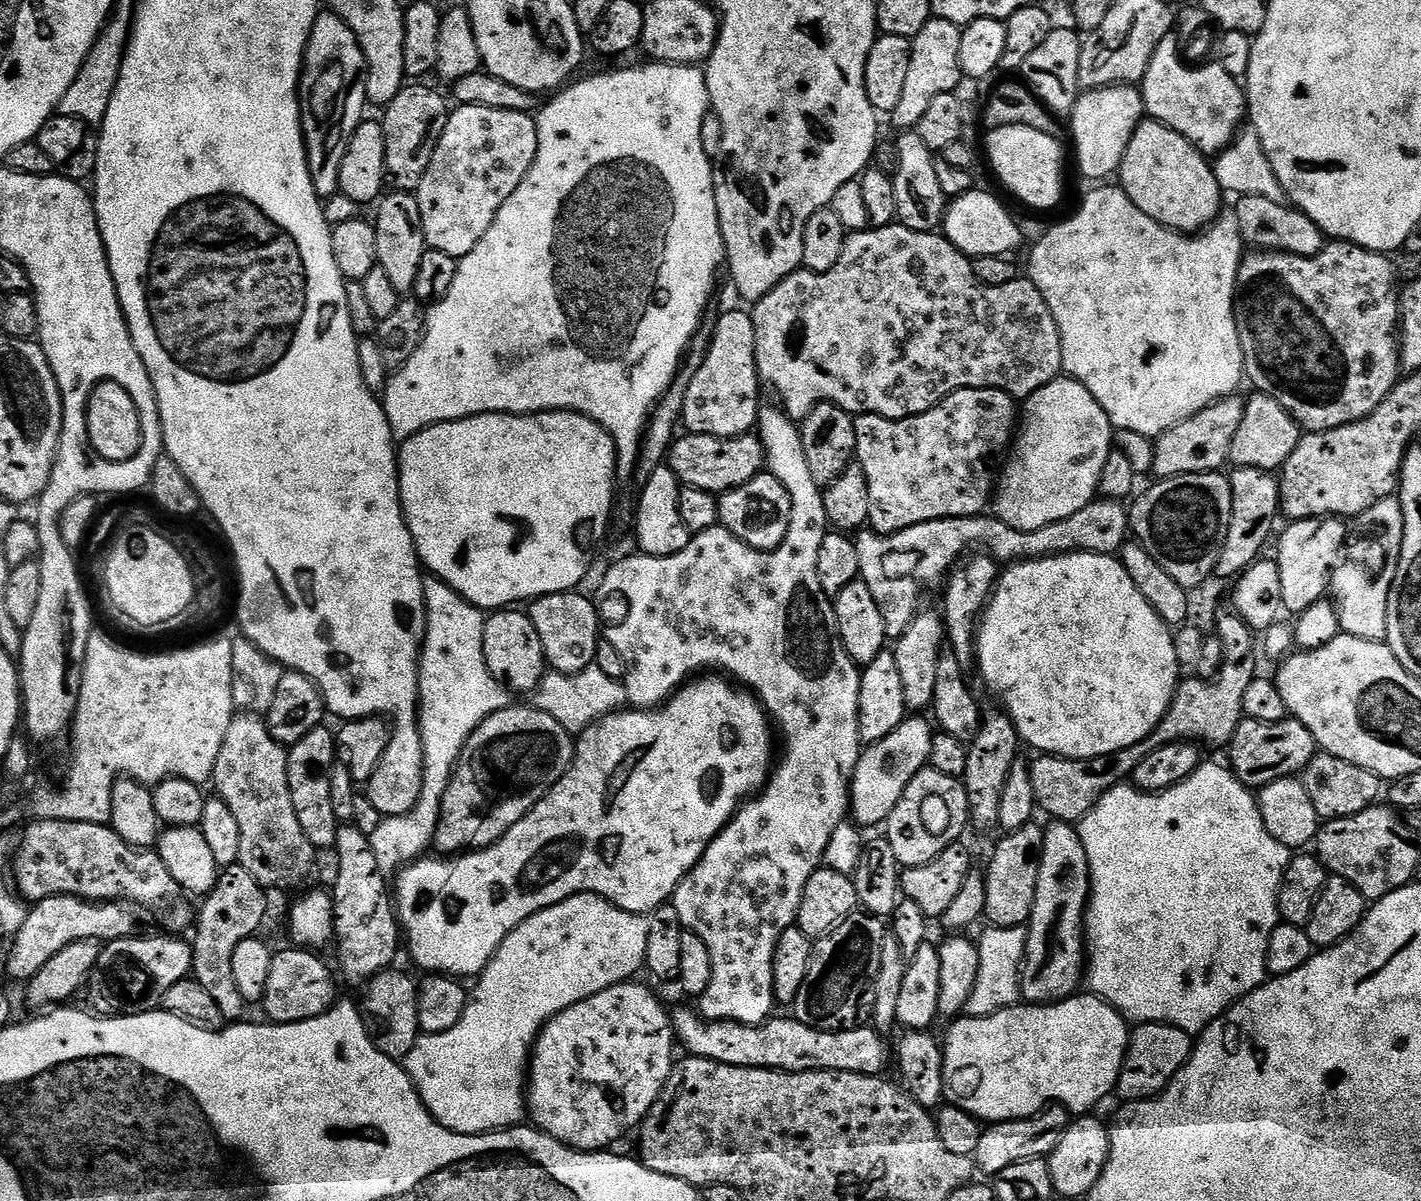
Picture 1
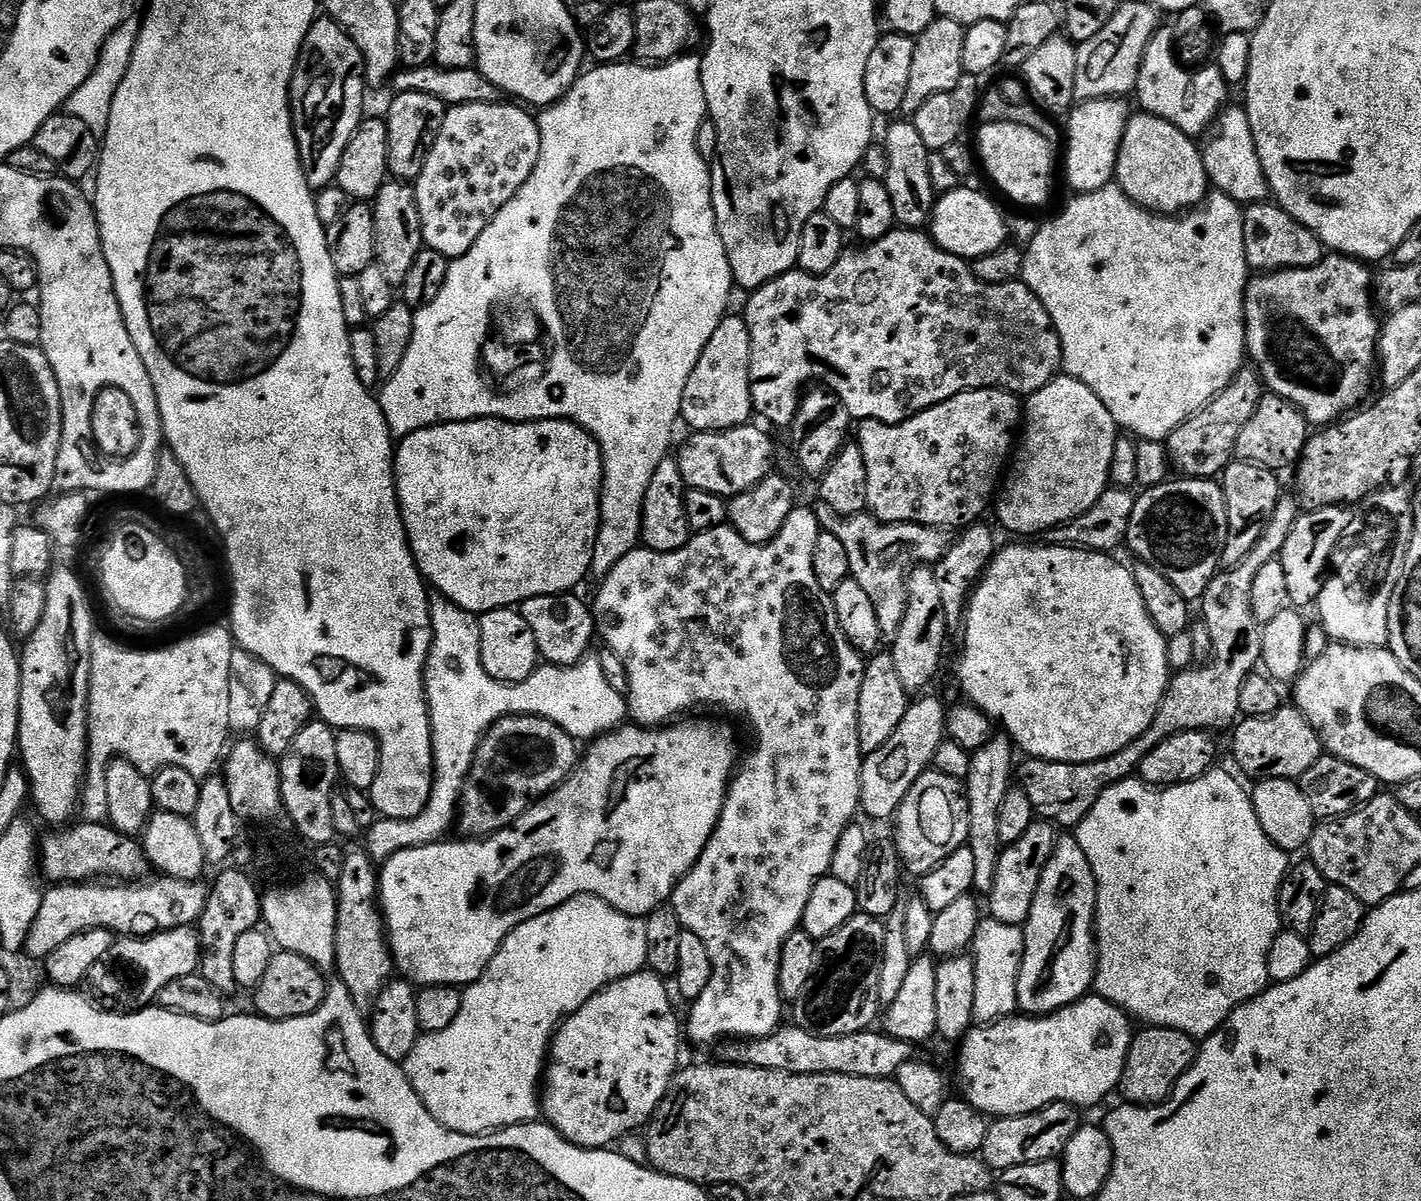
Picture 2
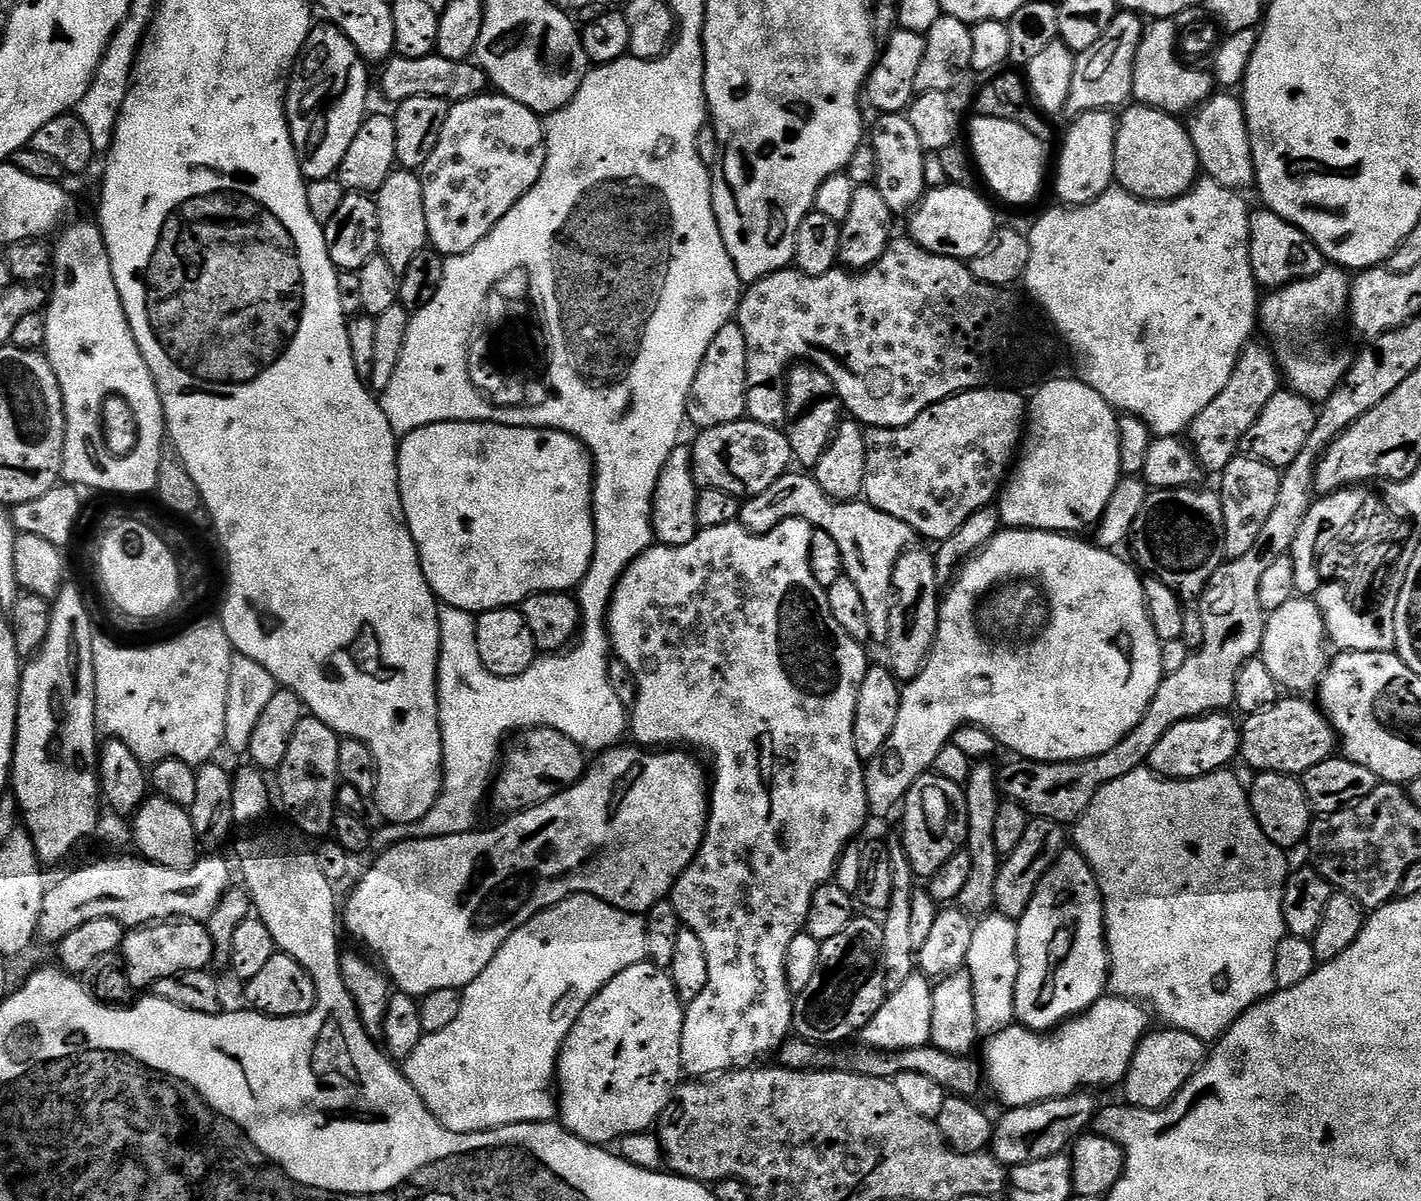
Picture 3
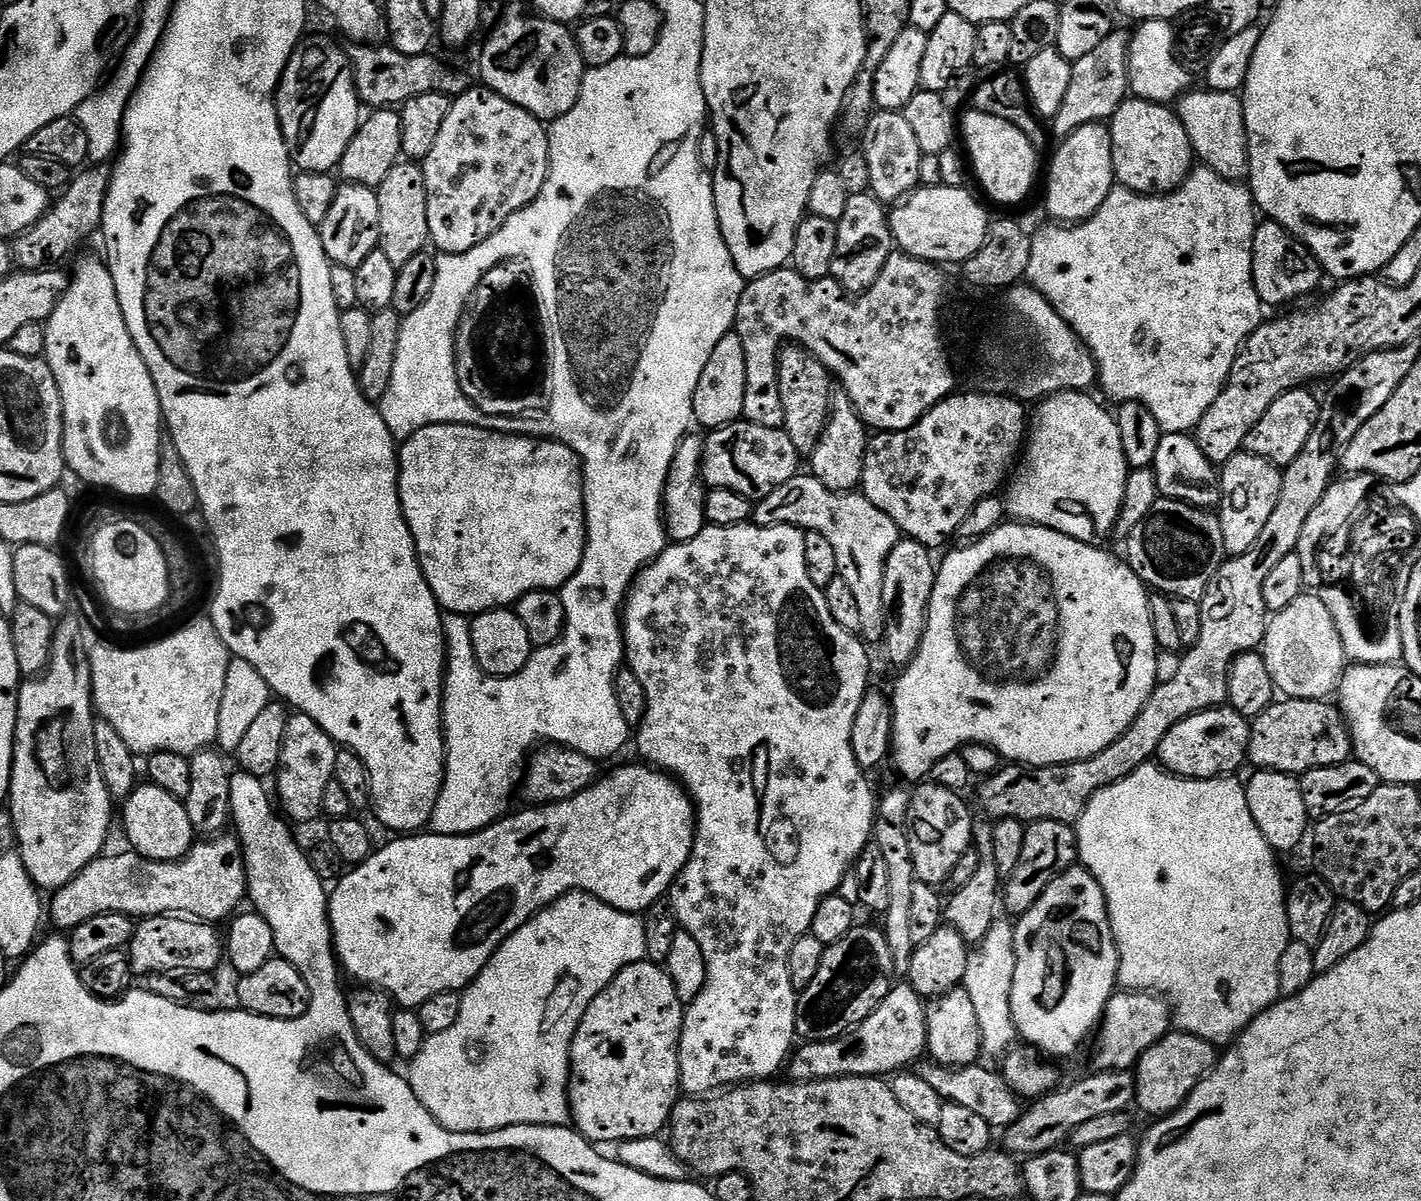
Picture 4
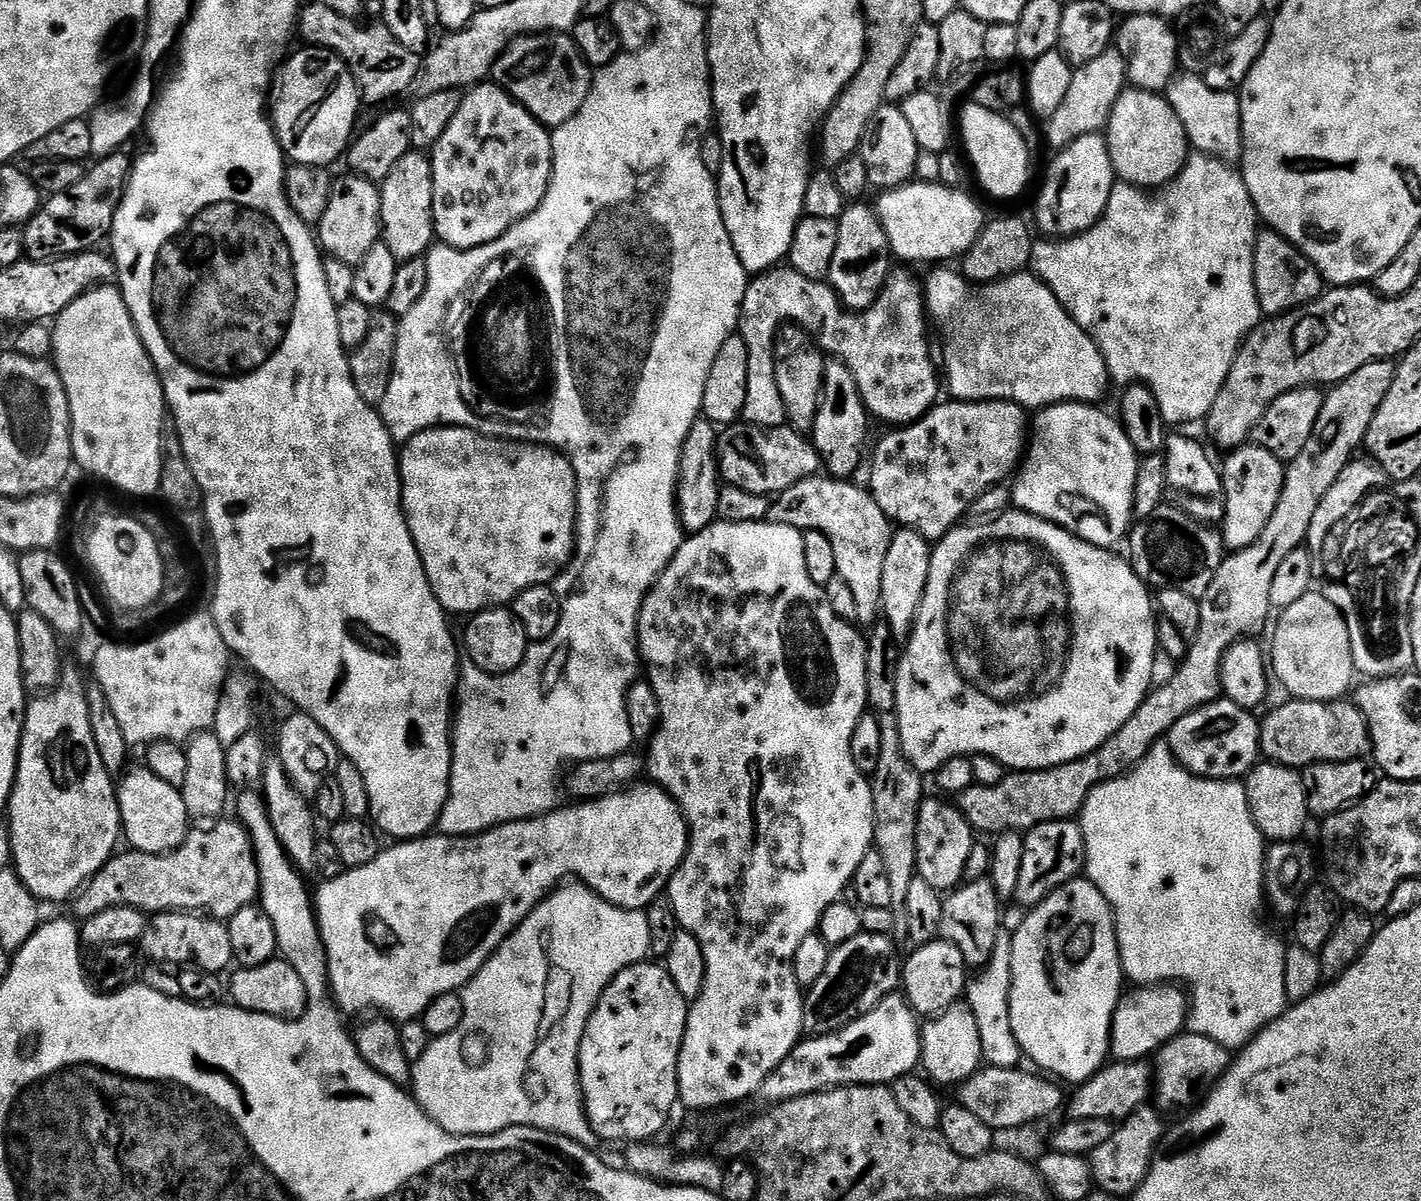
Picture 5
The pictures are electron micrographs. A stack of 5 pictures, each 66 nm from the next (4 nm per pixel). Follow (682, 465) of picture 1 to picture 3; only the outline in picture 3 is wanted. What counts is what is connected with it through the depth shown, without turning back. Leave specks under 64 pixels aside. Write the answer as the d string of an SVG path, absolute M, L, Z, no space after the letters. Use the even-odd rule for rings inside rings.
M747 418L726 422L726 426L714 426L695 433L696 441L690 444L692 450L692 473L700 488L726 490L741 501L770 490L778 478L787 476L793 467L792 451L787 431L762 426Z

